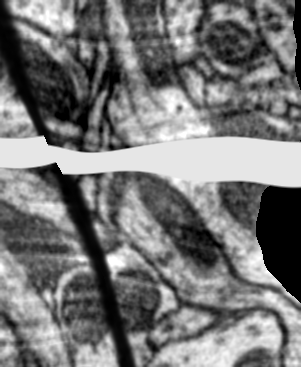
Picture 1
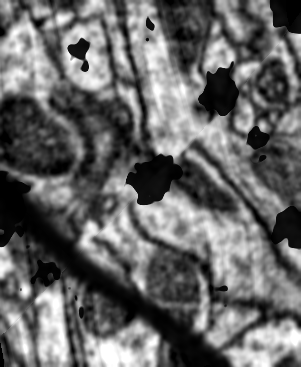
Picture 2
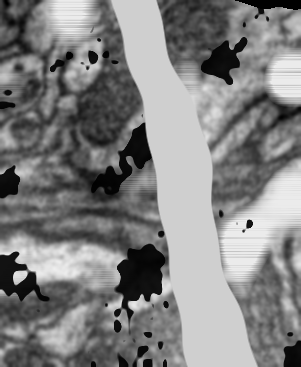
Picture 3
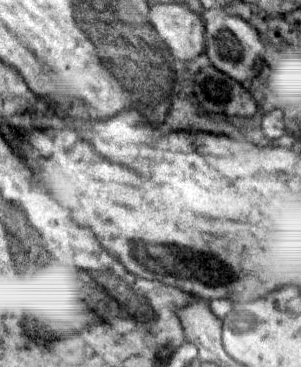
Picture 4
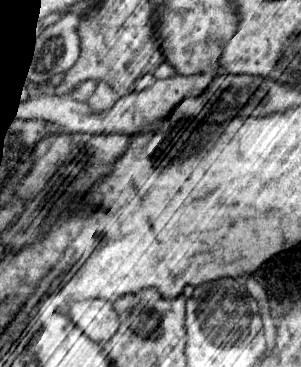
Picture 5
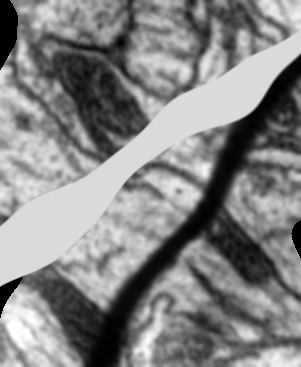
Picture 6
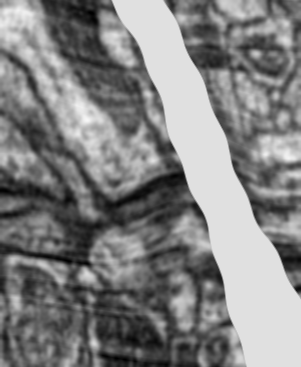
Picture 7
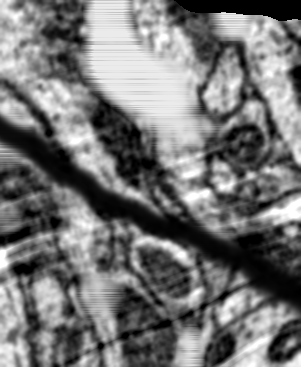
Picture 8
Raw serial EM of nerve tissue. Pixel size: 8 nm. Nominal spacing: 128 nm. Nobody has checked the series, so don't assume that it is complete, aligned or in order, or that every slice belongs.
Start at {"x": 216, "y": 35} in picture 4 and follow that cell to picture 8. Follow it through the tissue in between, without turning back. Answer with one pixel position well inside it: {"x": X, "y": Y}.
{"x": 245, "y": 139}

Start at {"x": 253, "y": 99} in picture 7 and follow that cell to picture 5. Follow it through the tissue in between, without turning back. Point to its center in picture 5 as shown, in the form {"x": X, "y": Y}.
{"x": 103, "y": 97}

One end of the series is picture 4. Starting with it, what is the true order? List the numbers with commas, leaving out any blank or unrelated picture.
4, 3, 7, 8, 2, 1, 6, 5

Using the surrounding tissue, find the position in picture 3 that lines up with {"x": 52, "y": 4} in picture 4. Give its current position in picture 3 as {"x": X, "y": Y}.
{"x": 251, "y": 27}

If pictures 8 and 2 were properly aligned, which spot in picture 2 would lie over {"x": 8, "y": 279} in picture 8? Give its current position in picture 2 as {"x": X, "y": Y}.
{"x": 18, "y": 277}

